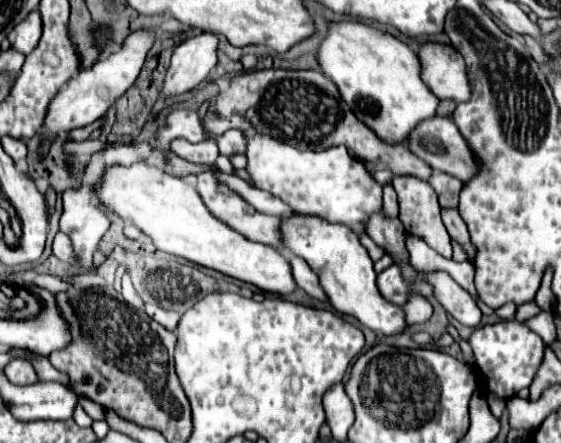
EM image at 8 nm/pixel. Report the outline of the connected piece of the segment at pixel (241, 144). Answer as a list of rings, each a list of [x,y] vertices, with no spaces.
[[[230,130],[222,136],[216,136],[216,140],[218,140],[220,154],[228,158],[234,154],[246,154],[246,136],[242,136],[242,132],[238,130]]]

